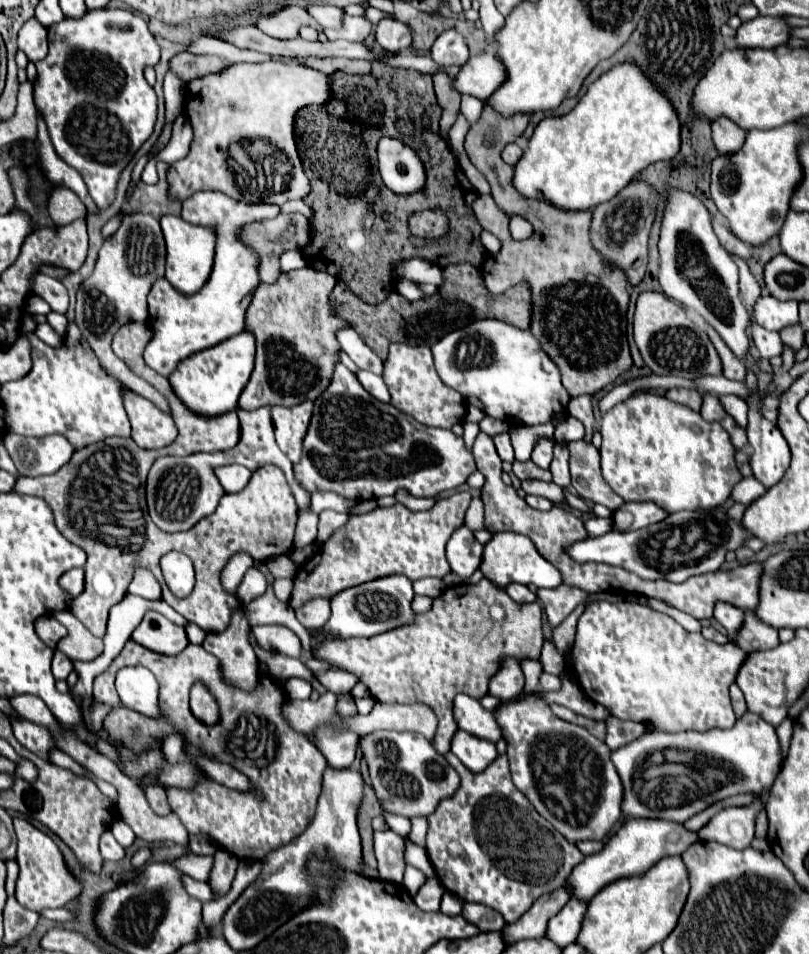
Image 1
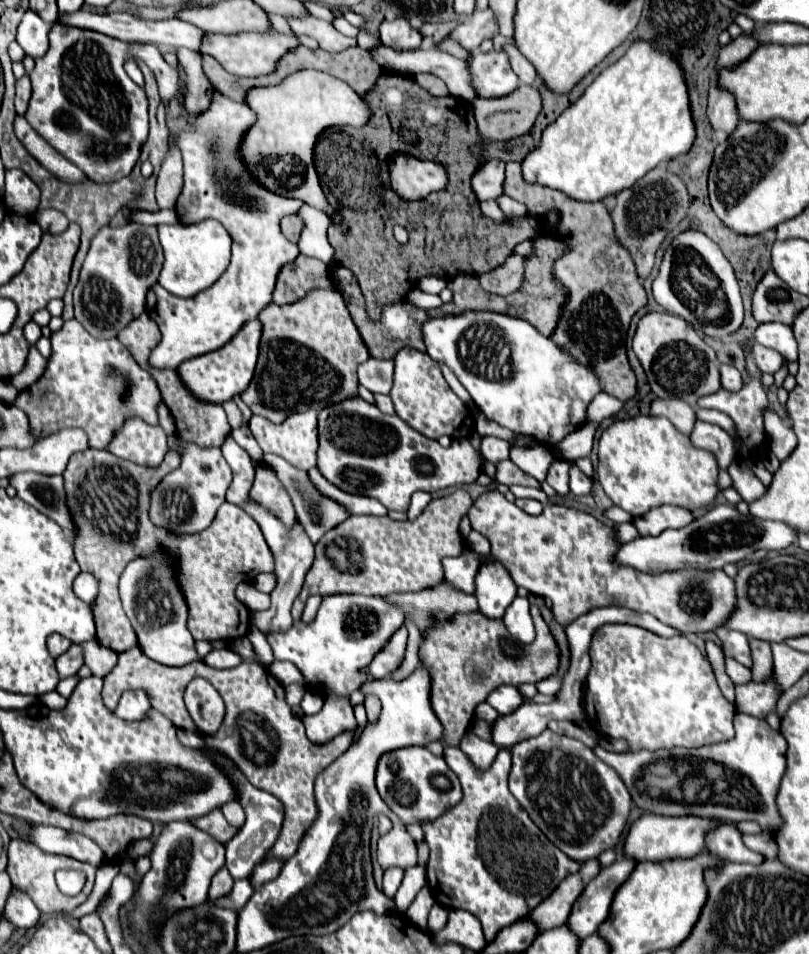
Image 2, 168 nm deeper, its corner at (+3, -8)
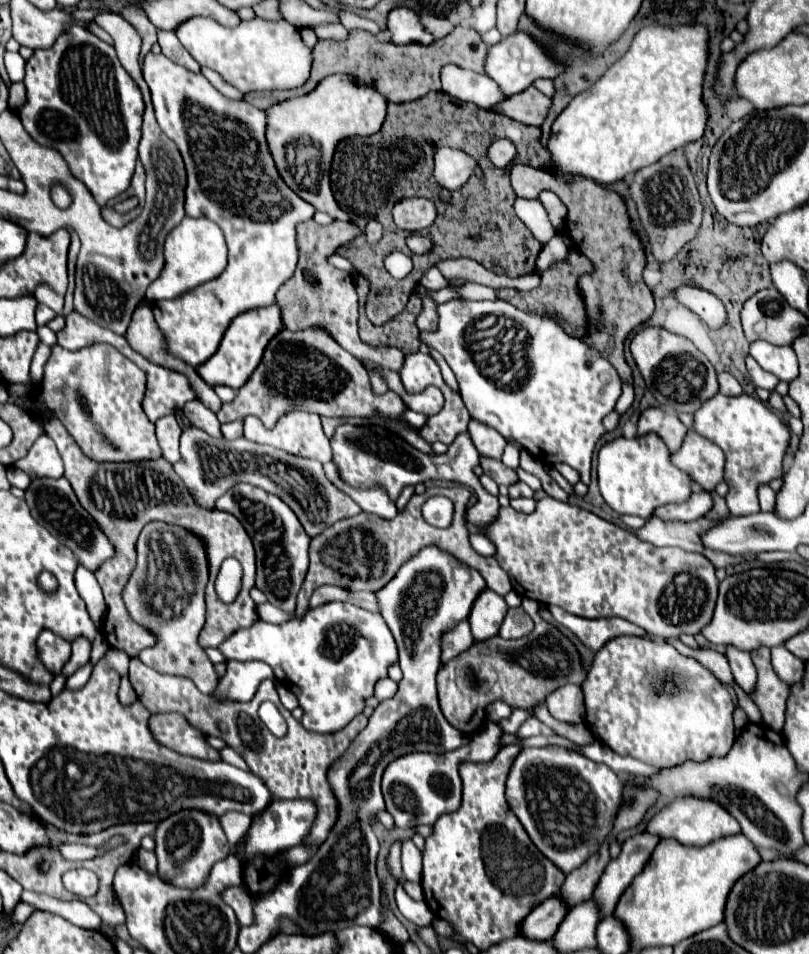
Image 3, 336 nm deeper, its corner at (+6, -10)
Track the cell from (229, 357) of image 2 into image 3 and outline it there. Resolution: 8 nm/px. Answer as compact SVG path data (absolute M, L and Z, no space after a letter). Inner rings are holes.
M277 304L269 306L269 308L259 308L253 312L245 312L241 316L237 316L229 330L223 336L223 342L219 346L219 350L215 352L215 356L211 356L207 362L203 362L197 368L197 374L213 388L213 386L229 386L239 390L249 376L253 374L253 370L257 368L257 364L261 362L265 344L283 328L281 322L281 312L277 308Z

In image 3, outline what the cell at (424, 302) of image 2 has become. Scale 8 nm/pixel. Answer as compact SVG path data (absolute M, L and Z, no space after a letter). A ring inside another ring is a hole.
M449 300L437 306L437 314L437 330L421 330L419 340L447 360L469 414L495 428L501 436L521 442L541 464L569 464L579 472L581 482L589 484L593 448L605 432L601 420L621 396L617 370L583 340L567 336L553 318L527 314L505 300Z

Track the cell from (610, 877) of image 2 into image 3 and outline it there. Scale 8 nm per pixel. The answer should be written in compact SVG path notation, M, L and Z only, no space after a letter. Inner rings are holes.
M637 834L625 840L621 854L607 864L605 872L599 878L599 884L593 890L593 900L597 902L601 918L613 914L619 896L643 870L657 844L659 844L657 836L645 836L645 834Z

